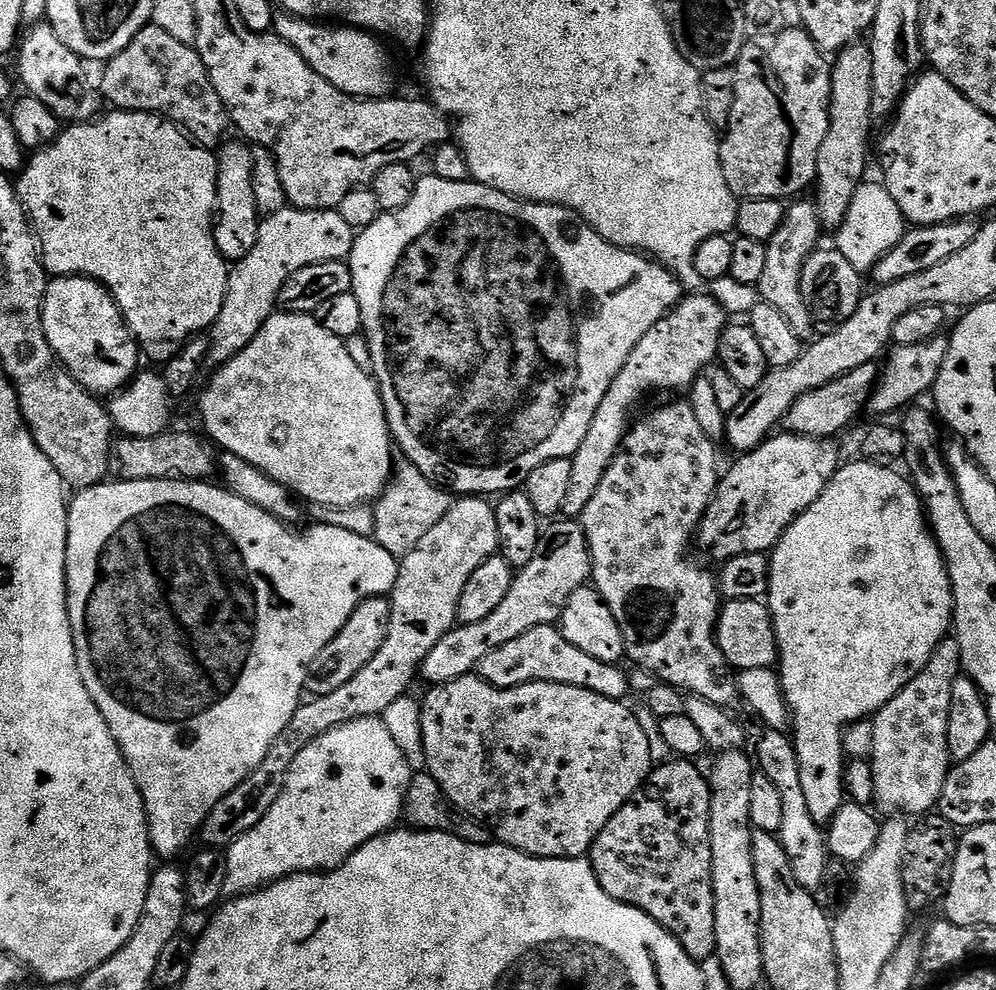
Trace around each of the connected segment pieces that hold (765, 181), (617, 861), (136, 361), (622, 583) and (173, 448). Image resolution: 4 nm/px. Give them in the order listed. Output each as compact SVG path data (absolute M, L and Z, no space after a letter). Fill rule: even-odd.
M785 27L767 42L745 43L734 65L734 107L730 109L728 127L722 132L720 161L730 190L740 200L774 198L787 201L799 197L803 188L811 189L816 183L818 150L822 150L826 130L830 130L832 64L803 27L795 27Z
M672 758L667 763L657 763L644 780L643 786L635 792L629 800L606 822L606 826L598 834L598 838L592 844L590 853L590 872L595 876L597 884L602 886L606 894L610 894L612 900L617 900L622 906L637 908L649 916L654 924L667 932L671 939L675 940L685 956L694 962L712 960L716 954L716 939L714 938L714 886L712 885L712 855L710 854L710 798L712 791L708 785L708 777L702 771L699 763L688 758Z
M57 276L49 279L44 295L42 326L46 342L50 342L64 369L87 392L115 394L132 383L132 377L137 375L141 367L140 346L128 329L115 298L99 280L92 280L89 276Z
M691 403L668 404L665 408L660 408L657 412L649 414L645 420L637 419L629 428L624 439L620 441L620 447L616 456L610 462L610 466L604 472L602 482L598 490L594 490L594 498L586 502L586 510L582 517L586 542L590 546L592 555L592 578L591 583L602 594L606 606L610 606L610 614L614 614L614 622L618 622L618 630L622 630L624 639L624 651L627 659L633 660L640 668L645 668L650 675L656 676L657 681L673 684L675 688L683 690L692 696L700 696L706 702L714 706L728 710L733 706L735 700L741 699L738 676L734 669L728 665L728 660L724 657L723 650L716 641L716 623L720 621L720 610L722 607L722 593L715 575L712 576L699 564L692 560L688 553L688 547L694 544L694 537L697 535L700 520L706 514L710 506L712 496L716 493L716 485L720 483L722 475L721 469L716 469L716 448L717 445L702 431L702 426L698 426L698 418L694 418L694 410Z
M165 430L150 438L121 435L114 444L114 460L125 480L191 480L203 481L214 472L213 449L192 432Z

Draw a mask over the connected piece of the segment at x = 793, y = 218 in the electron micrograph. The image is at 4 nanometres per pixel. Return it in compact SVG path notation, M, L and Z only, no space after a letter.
M793 199L785 207L782 226L778 226L774 238L766 242L768 245L766 266L758 285L758 291L760 291L759 299L763 303L774 306L774 310L778 310L778 314L782 314L782 318L786 318L790 326L794 326L794 334L798 334L800 341L808 342L814 336L812 333L814 321L802 298L800 279L802 278L802 266L806 266L806 258L810 258L810 254L815 252L821 243L822 229L815 203L811 199L804 199Z

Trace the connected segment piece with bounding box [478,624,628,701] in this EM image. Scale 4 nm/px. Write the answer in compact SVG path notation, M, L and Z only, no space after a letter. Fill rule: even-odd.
M547 624L526 630L526 634L521 634L511 642L506 642L506 646L498 646L498 650L486 654L486 658L482 658L478 674L495 688L513 688L530 682L554 682L578 686L602 698L623 701L628 692L628 676L622 669L620 664L598 662L598 658L577 650L572 643L566 642L566 638L562 638L559 627Z

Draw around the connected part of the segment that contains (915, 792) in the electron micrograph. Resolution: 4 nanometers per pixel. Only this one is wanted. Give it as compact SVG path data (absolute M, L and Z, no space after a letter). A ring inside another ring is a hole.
M946 638L930 654L930 662L905 686L893 700L881 708L872 720L874 746L870 763L874 770L874 804L884 814L899 814L904 818L919 818L931 813L939 805L942 786L946 786L949 768L954 761L948 749L950 722L950 690L962 674L960 651L955 639Z

